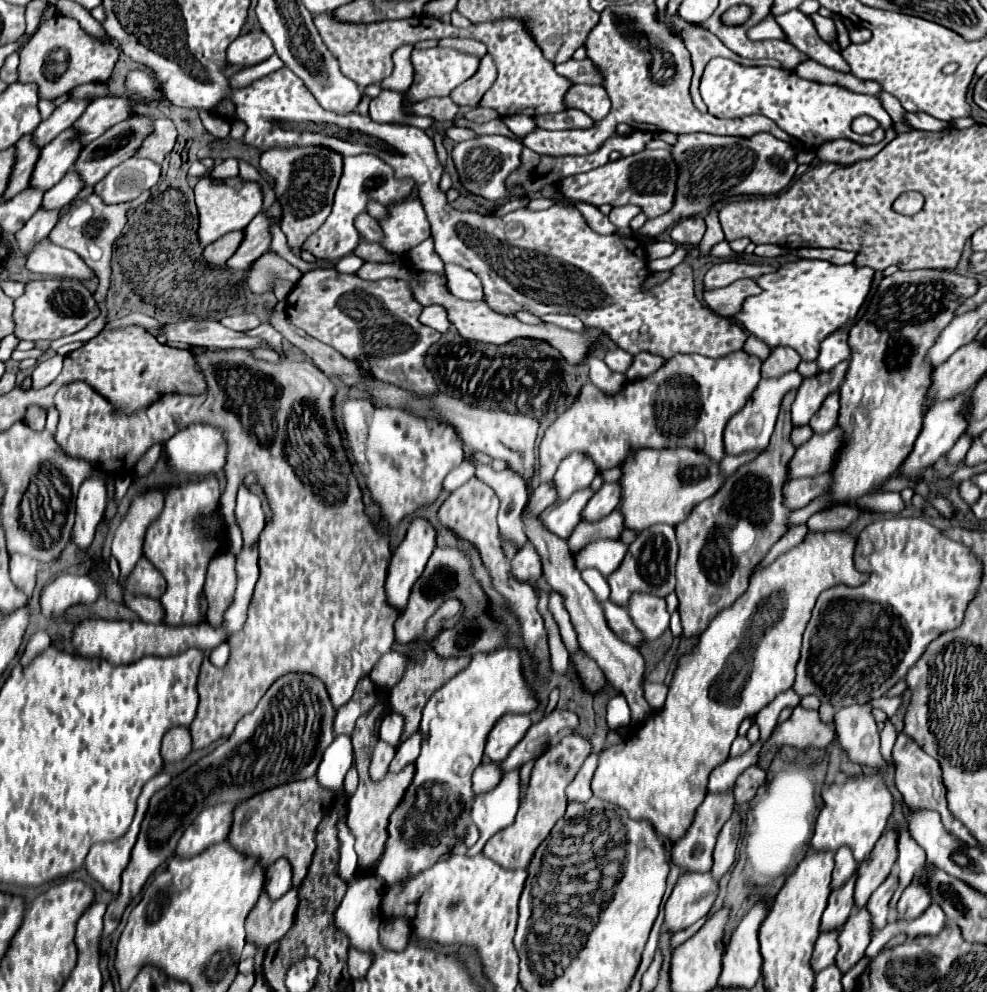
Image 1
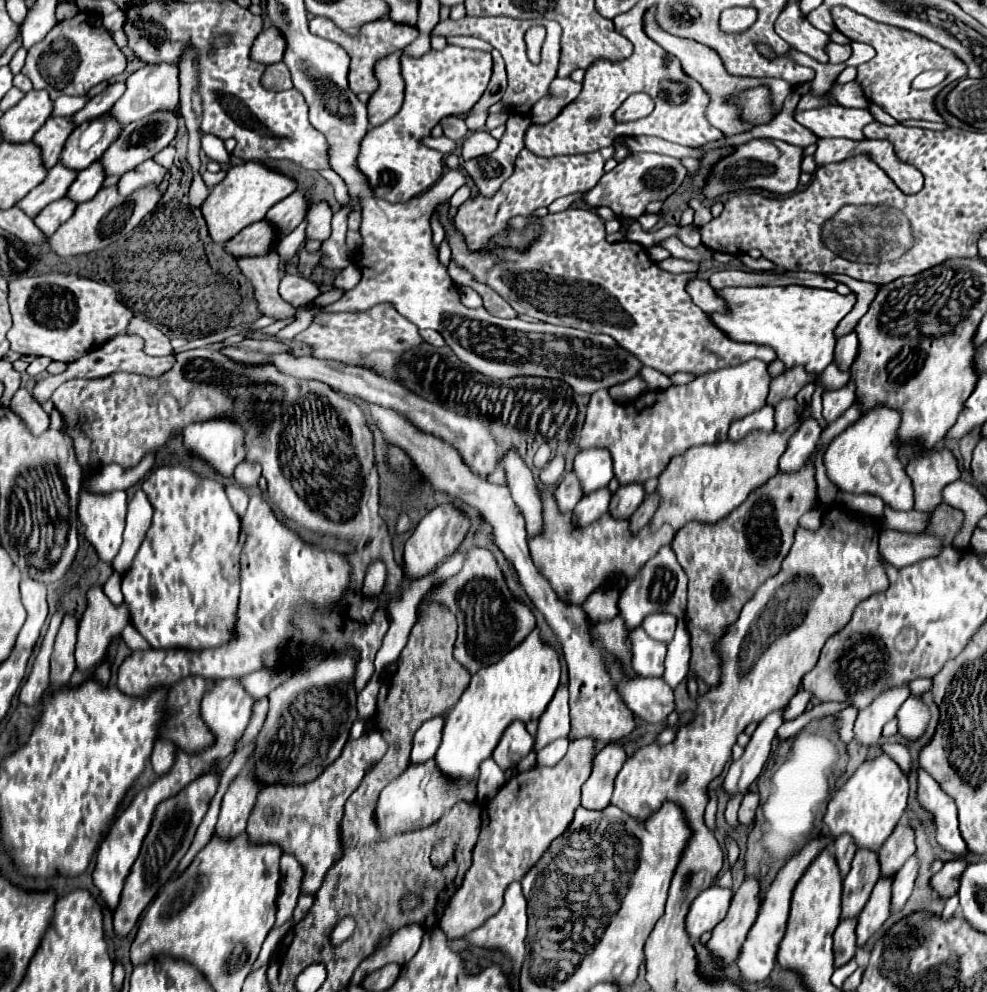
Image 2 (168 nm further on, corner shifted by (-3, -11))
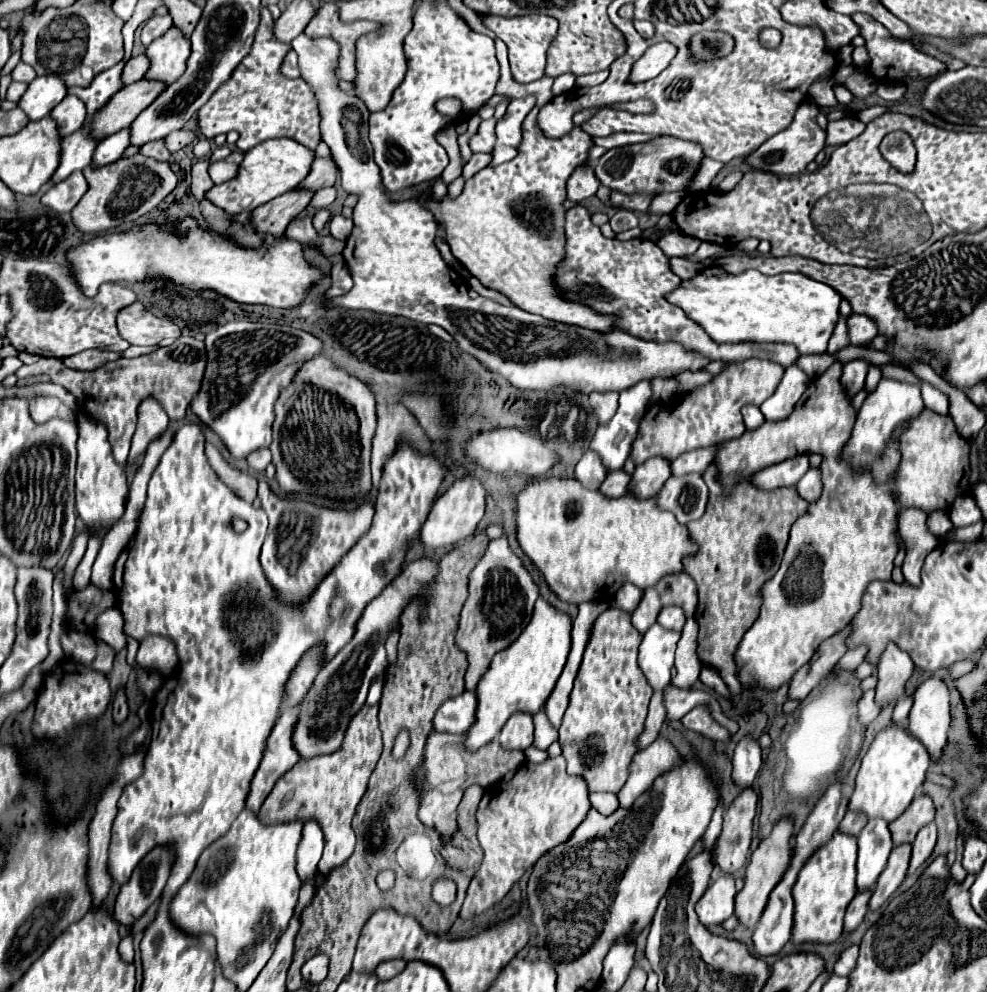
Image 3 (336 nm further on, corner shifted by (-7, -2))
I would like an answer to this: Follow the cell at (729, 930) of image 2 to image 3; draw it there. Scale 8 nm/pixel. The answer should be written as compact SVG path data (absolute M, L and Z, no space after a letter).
M785 816L771 830L769 838L761 840L759 848L751 854L751 862L749 862L747 874L745 874L745 888L735 898L735 914L743 926L747 926L751 930L755 928L757 920L761 918L761 914L767 906L771 890L775 888L775 884L781 882L783 874L787 872L787 868L791 864L791 856L793 856L791 852L793 852L793 818Z

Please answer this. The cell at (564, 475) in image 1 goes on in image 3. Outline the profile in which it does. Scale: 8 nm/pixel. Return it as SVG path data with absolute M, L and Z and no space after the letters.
M639 382L637 386L631 386L629 390L621 392L617 414L605 426L599 426L599 430L597 430L597 434L595 434L593 442L591 442L591 448L595 452L599 452L599 456L603 458L603 464L607 466L607 470L623 468L625 460L629 458L633 438L637 438L637 426L639 426L641 418L645 416L645 410L649 406L653 406L653 404L655 404L655 398L653 398L653 390L651 390L649 382Z

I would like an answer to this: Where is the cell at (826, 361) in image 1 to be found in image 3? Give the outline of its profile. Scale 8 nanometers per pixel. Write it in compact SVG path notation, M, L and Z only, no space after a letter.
M851 314L847 318L849 324L849 338L853 346L865 346L877 336L877 324L863 314Z

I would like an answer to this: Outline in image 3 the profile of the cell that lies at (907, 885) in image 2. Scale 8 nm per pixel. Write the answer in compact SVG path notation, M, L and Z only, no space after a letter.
M929 822L927 826L923 826L913 842L913 854L911 854L911 864L909 864L909 872L915 872L933 852L937 840L937 826L935 822Z

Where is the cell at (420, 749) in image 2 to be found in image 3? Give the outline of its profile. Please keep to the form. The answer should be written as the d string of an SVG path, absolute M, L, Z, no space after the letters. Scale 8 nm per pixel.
M463 692L457 698L447 700L435 714L433 726L437 732L451 732L451 734L465 734L469 726L473 726L473 718L477 712L477 694Z

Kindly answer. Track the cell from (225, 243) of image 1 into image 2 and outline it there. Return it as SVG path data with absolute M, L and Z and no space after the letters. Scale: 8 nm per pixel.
M257 221L239 231L233 239L225 243L225 251L231 253L235 259L241 257L259 257L271 251L275 239L275 231L267 221Z

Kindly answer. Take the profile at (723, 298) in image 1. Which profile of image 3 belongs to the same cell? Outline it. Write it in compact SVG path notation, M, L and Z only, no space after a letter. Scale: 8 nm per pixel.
M669 258L669 266L681 280L689 280L699 270L703 270L703 264L695 264L695 262L689 262L685 258Z

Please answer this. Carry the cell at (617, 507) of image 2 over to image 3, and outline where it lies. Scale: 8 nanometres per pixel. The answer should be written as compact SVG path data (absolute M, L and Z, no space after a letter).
M649 458L635 468L629 494L637 498L653 498L659 494L661 486L671 478L671 462L665 458Z

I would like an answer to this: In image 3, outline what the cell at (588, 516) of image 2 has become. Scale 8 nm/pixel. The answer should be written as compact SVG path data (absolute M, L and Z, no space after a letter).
M621 468L621 470L613 470L607 474L605 482L601 484L601 494L605 494L607 498L619 498L627 492L627 486L631 482L631 476Z

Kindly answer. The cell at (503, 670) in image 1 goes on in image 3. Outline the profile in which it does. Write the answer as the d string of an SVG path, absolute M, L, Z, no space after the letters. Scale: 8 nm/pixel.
M541 596L535 602L535 612L521 636L505 650L497 652L491 668L477 684L477 722L465 732L465 746L477 750L491 742L515 712L537 714L559 680L567 654L571 648L571 616L555 606L547 604Z

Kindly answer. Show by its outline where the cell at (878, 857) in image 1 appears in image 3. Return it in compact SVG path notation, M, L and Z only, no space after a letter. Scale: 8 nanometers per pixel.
M917 794L917 798L913 798L913 802L909 804L909 810L905 810L905 814L901 814L901 818L897 818L897 822L889 824L893 844L897 846L897 844L913 842L917 832L925 824L929 824L933 818L935 818L935 806L933 806L931 796Z

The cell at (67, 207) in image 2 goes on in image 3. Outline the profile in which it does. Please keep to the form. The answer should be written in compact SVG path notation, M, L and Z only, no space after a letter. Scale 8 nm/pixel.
M73 172L69 178L61 180L51 190L47 190L41 202L53 208L55 212L71 212L85 192L87 192L87 180L83 172Z

